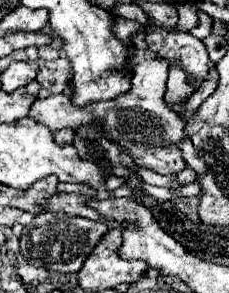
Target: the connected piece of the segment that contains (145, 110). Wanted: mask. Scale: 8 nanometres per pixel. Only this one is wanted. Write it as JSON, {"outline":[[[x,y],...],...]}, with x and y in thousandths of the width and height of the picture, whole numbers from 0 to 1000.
{"outline":[[[594,116],[576,137],[594,150],[585,198],[576,198],[585,259],[559,321],[524,321],[524,334],[472,348],[402,348],[402,362],[314,362],[314,334],[297,321],[245,321],[148,348],[131,396],[201,423],[236,451],[279,430],[341,444],[349,430],[376,423],[437,430],[445,416],[445,451],[472,464],[472,478],[507,485],[524,512],[550,519],[594,553],[594,567],[655,573],[690,594],[769,594],[812,573],[812,553],[777,505],[777,491],[803,478],[812,410],[716,355],[734,218],[716,205],[699,212],[699,198],[681,198],[655,171],[638,171],[620,116]]]}

